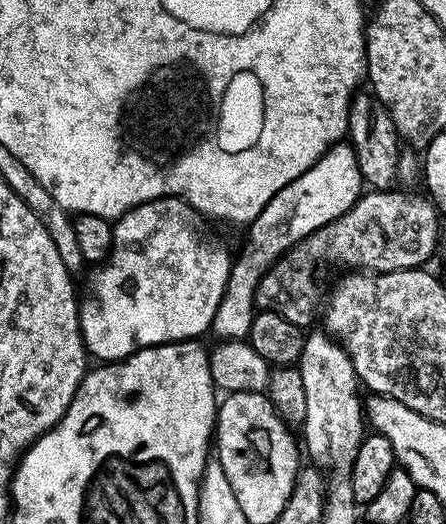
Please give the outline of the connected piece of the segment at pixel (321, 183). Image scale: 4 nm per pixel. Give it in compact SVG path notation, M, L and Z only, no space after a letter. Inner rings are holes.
M350 144L332 145L293 183L281 187L269 203L253 219L246 230L247 241L243 250L234 254L231 262L231 274L225 283L225 291L221 295L221 303L211 320L210 332L216 333L219 341L242 341L251 332L251 324L257 312L255 292L259 281L267 274L267 270L294 245L304 241L311 233L316 233L321 227L333 223L364 192L365 182L357 167L357 155L351 150Z

